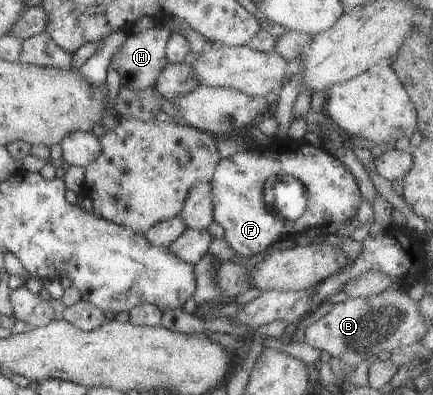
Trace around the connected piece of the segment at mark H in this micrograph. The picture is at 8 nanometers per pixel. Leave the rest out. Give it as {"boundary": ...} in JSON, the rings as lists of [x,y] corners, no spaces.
{"boundary":[[[154,26],[144,32],[133,33],[122,39],[122,46],[112,56],[110,66],[118,72],[121,78],[121,86],[130,89],[144,89],[152,87],[164,66],[169,63],[166,56],[166,44],[170,40],[171,31],[163,26]]]}

